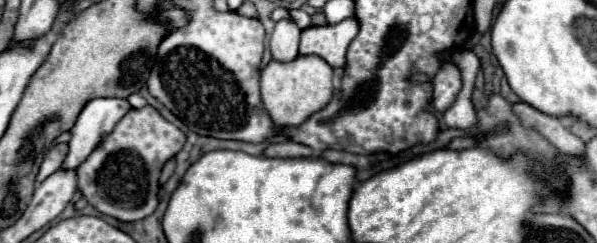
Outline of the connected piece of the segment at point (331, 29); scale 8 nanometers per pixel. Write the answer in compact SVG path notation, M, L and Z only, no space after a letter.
M345 19L337 25L323 25L323 27L307 27L301 31L299 53L301 55L317 55L331 67L345 67L347 65L347 49L351 41L359 33L357 19Z

